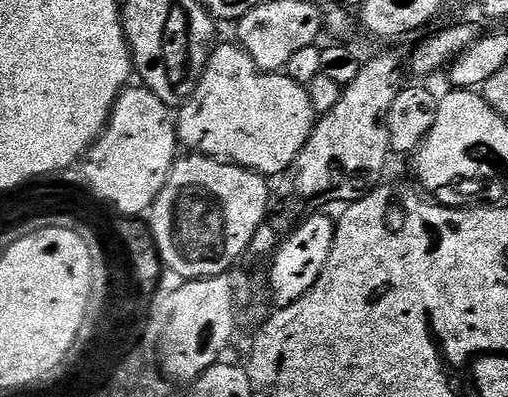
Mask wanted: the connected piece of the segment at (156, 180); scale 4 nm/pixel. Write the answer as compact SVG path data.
M128 86L119 94L103 134L106 138L91 155L91 181L107 198L114 200L111 207L120 211L120 216L139 217L150 212L181 151L172 108L166 107L161 97L147 87Z

